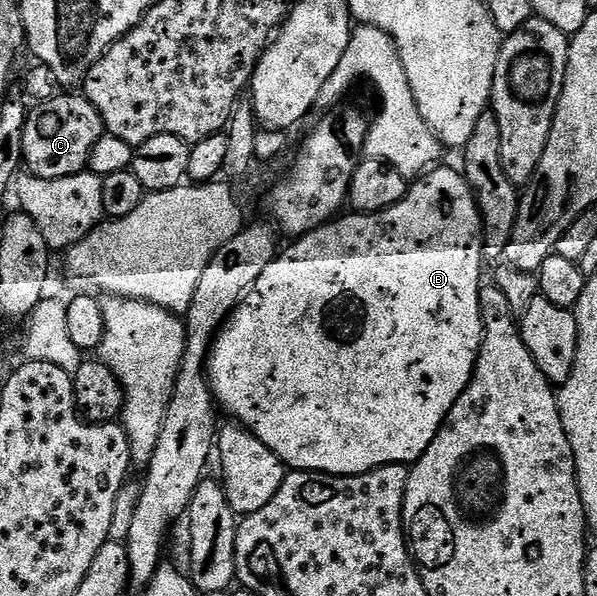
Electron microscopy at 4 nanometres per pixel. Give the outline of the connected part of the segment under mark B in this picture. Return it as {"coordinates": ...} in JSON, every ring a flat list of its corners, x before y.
{"coordinates":[[438,164,426,170,406,189,405,195,386,210,374,214,349,212,349,215,338,216,309,234,300,235,294,241,297,242,294,246,286,250,284,247,273,262,263,268,263,276,255,280,249,293,233,309,213,339,207,359,207,377,216,405,222,411,225,409,233,417,230,419,234,423,244,426,259,440,263,440,263,444,267,444,267,448,271,448,271,452,275,452,275,456,279,456,286,467,314,470,317,474,338,474,346,478,366,474,380,466,412,464,423,456,423,452,427,452,455,400,459,400,467,388,481,351,481,342,485,339,479,312,479,296,483,285,481,213,464,173,445,165]]}

